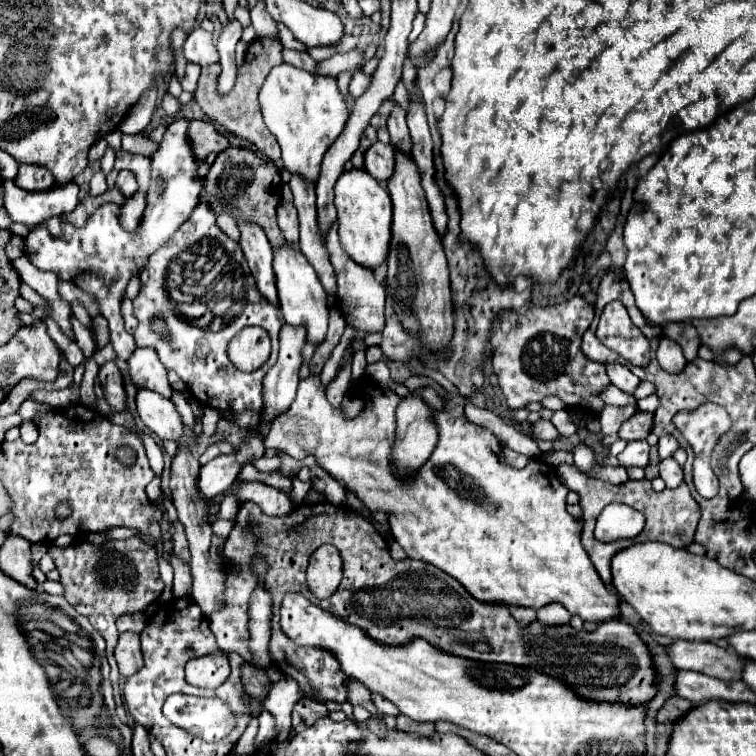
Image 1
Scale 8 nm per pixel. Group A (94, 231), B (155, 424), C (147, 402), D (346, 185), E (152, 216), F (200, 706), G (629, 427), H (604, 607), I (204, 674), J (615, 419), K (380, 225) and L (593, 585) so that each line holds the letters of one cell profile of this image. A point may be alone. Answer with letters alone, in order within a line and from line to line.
A E
B C
D K
F
G
H L
I
J

